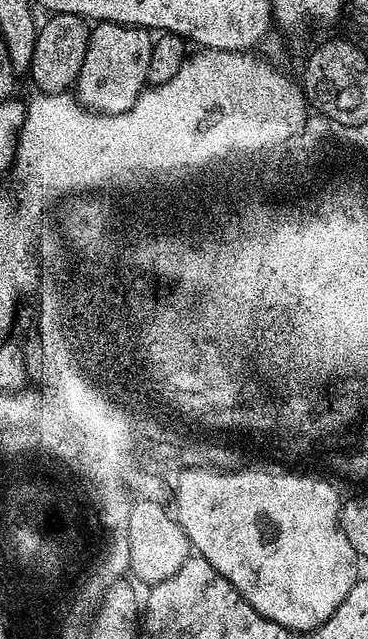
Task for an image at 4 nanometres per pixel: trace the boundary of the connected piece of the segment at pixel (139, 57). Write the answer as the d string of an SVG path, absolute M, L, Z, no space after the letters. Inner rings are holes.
M96 23L91 28L85 62L81 62L81 74L73 85L79 103L105 115L129 110L147 84L152 39L148 29L134 24Z

